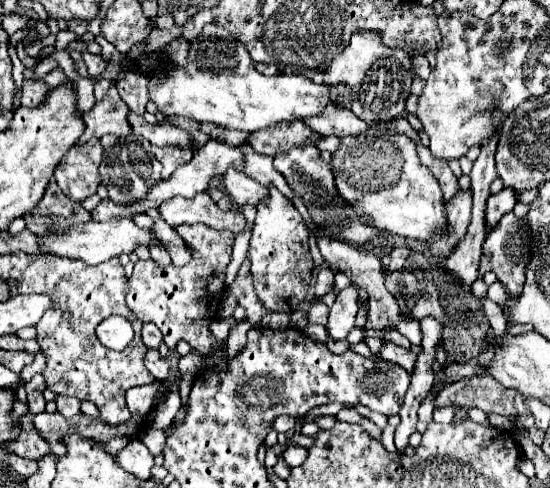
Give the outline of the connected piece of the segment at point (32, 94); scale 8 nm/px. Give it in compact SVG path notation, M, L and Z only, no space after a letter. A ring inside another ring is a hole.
M25 80L23 82L23 98L21 104L35 108L39 102L43 102L43 98L52 89L51 86L46 84L43 80Z

